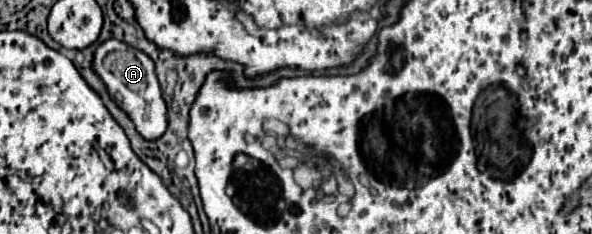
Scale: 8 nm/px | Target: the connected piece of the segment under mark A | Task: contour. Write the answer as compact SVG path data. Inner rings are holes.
M108 39L96 47L92 69L104 81L112 101L134 121L138 133L144 139L154 141L166 131L166 103L162 99L162 91L154 73L154 63L148 55L118 39Z

